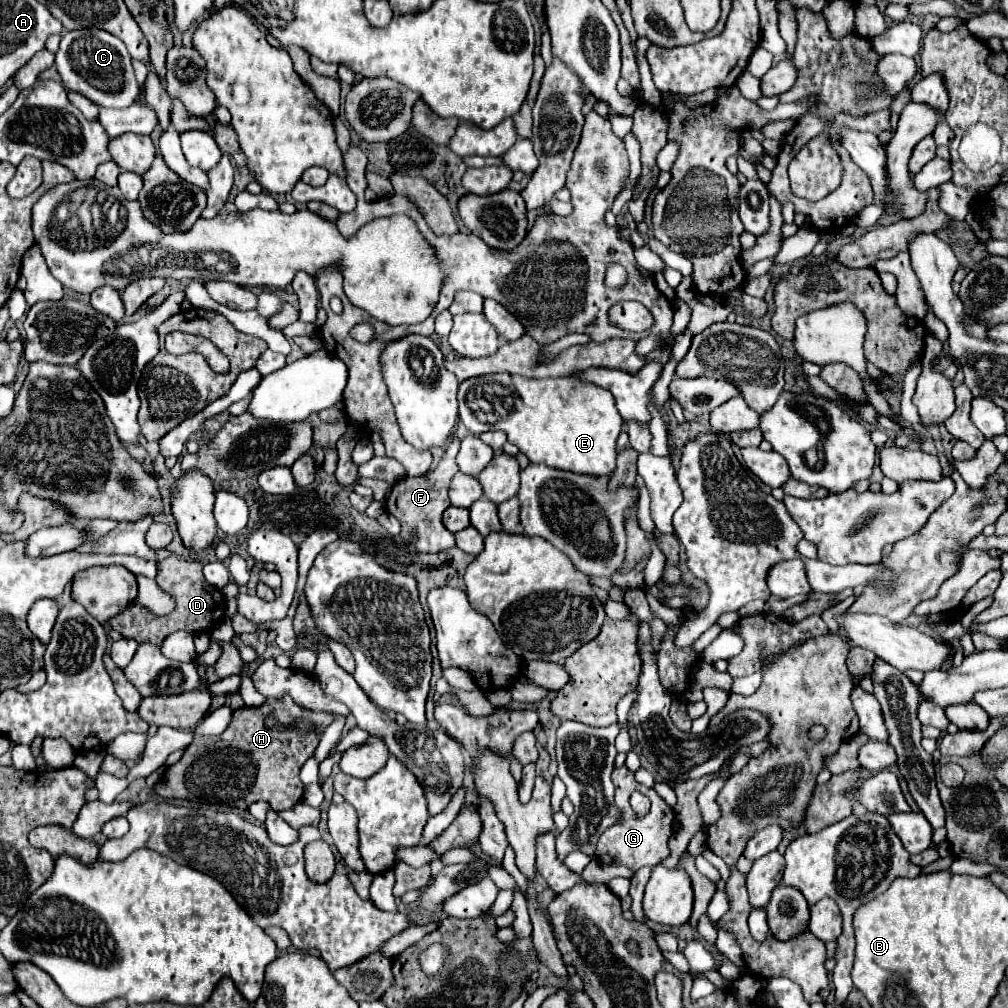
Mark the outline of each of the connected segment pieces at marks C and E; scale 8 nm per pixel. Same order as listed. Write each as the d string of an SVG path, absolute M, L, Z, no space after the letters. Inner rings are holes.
M102 29L66 31L56 53L56 69L68 91L82 93L100 107L126 109L138 97L138 83L126 45Z
M508 373L482 375L460 383L458 403L460 421L468 427L470 433L480 435L486 431L504 431L508 435L508 441L516 445L534 465L544 463L554 469L592 477L610 477L616 469L616 439L624 421L614 407L614 397L592 383L580 381L576 377L524 379L518 375L510 377Z

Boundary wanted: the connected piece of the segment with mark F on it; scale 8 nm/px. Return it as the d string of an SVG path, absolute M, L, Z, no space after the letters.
M454 439L446 449L444 457L440 459L440 463L436 465L436 469L430 469L430 477L402 479L392 487L392 493L386 499L386 511L392 513L402 525L400 537L412 543L420 553L440 553L442 549L454 547L454 535L442 525L442 513L450 505L448 485L452 475L458 471L456 465L458 449L460 449L460 439Z

